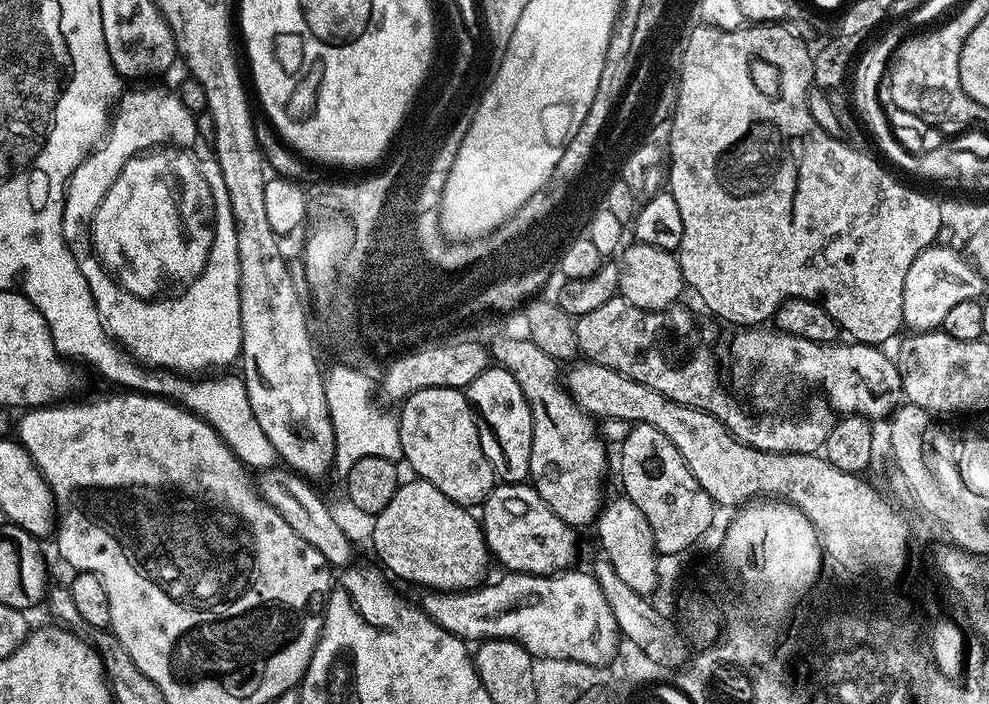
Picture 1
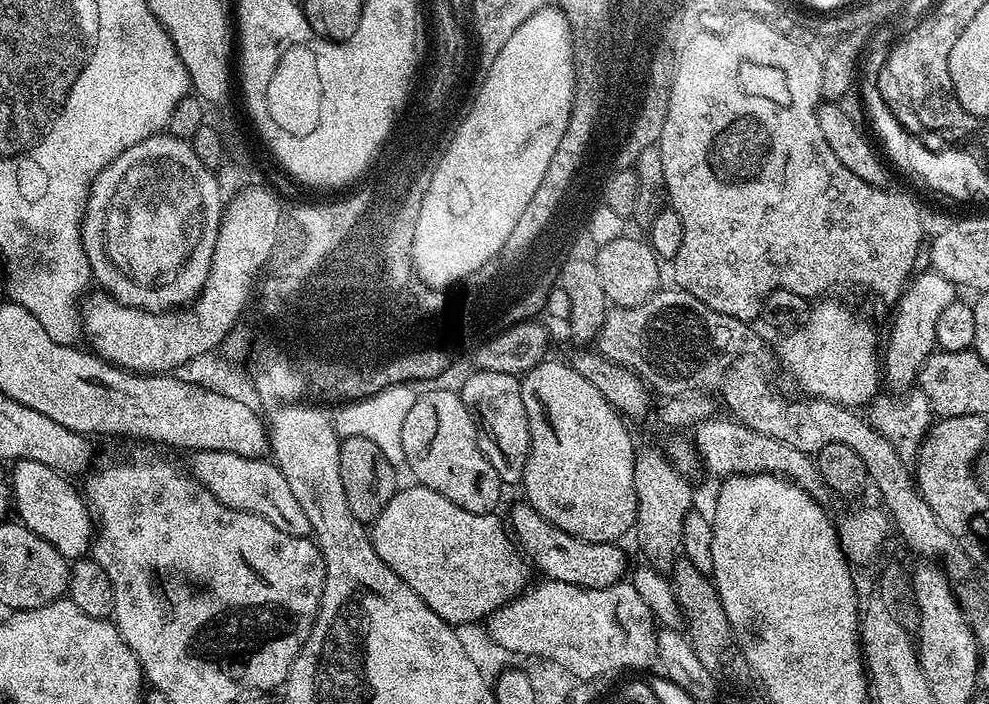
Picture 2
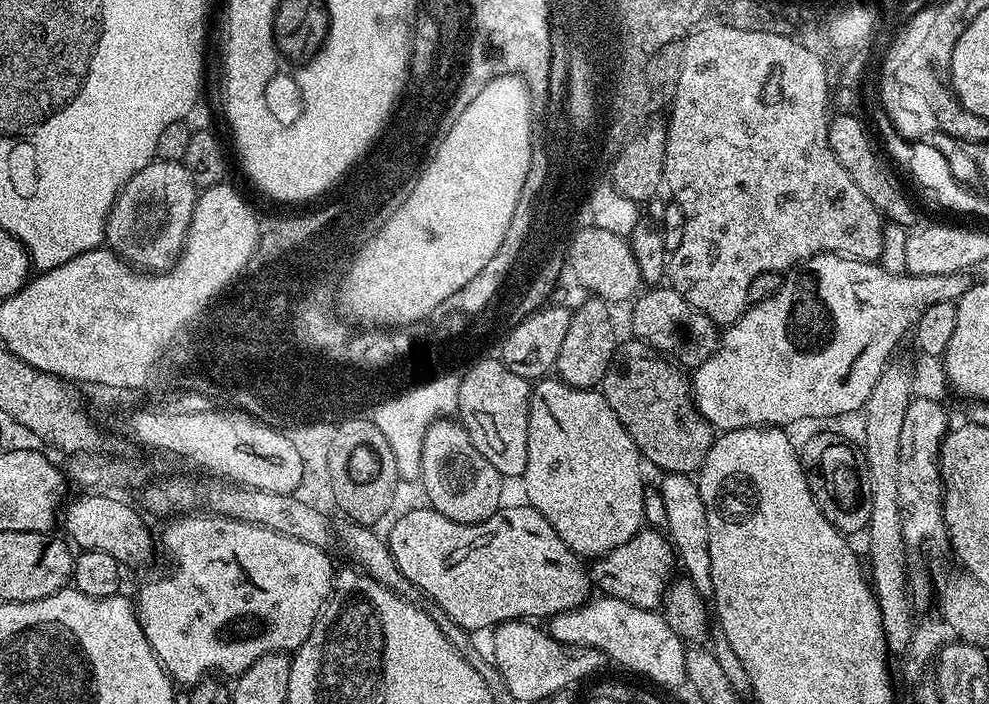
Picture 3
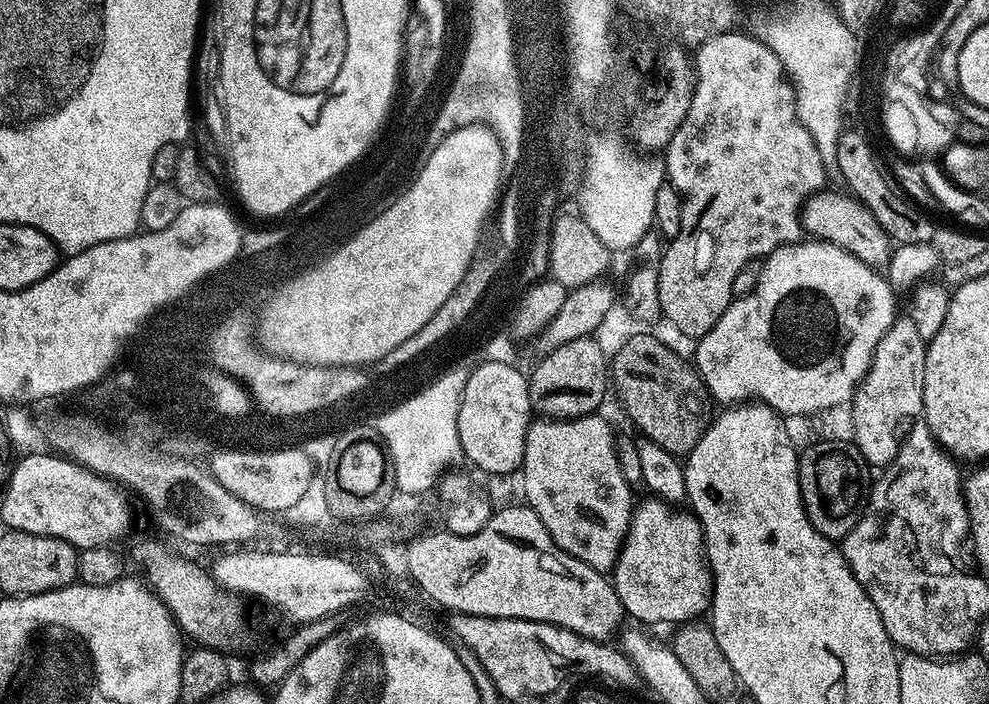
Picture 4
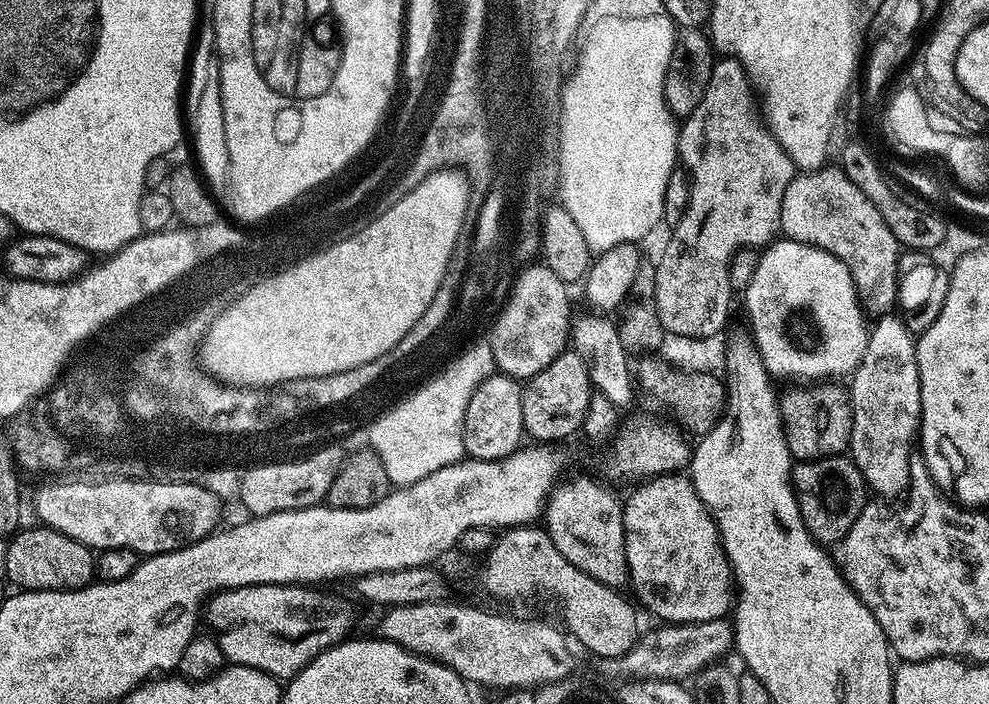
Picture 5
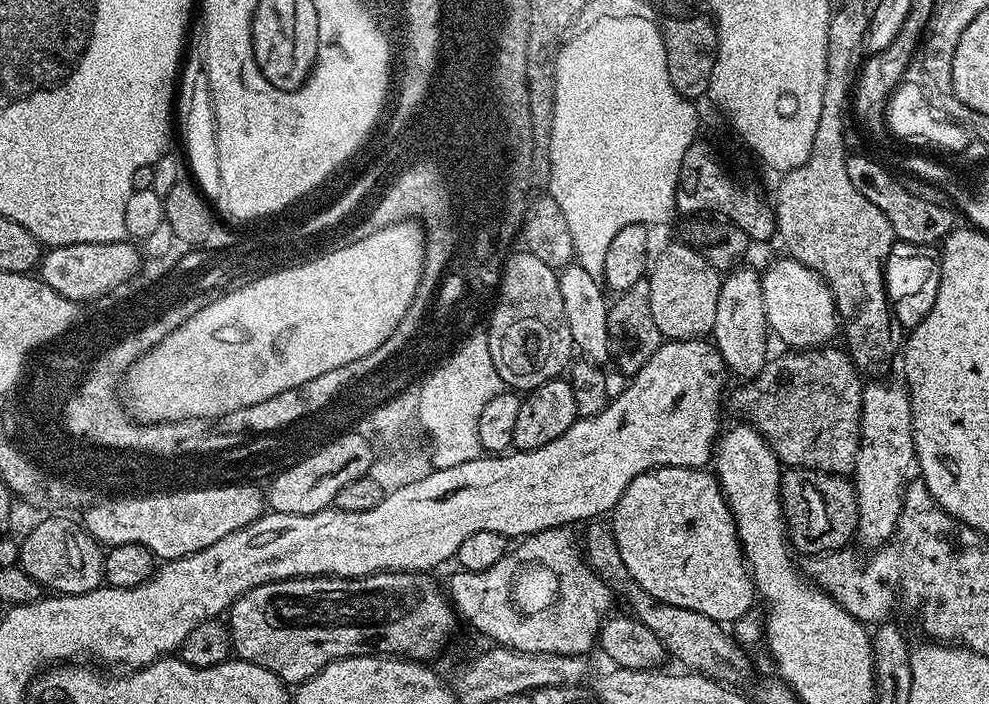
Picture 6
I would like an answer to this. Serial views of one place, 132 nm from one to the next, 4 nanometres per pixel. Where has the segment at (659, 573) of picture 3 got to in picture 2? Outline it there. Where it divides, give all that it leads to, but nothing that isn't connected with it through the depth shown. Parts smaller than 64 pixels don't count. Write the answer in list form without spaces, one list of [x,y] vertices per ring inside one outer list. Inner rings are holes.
[[[519,503],[512,508],[511,535],[531,567],[541,568],[548,580],[577,584],[580,588],[610,588],[625,579],[630,563],[619,543],[592,544],[589,540],[580,540],[546,522],[546,518],[542,518],[542,514],[538,514],[528,503]]]

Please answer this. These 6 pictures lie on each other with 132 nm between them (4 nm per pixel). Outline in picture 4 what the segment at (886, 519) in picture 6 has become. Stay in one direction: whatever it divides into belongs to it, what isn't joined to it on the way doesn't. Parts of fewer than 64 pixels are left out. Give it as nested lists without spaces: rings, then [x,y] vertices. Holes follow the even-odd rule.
[[[886,340],[878,342],[872,365],[850,401],[852,432],[856,448],[869,465],[887,466],[896,459],[901,438],[921,419],[924,411],[924,367],[928,353],[924,340]]]

